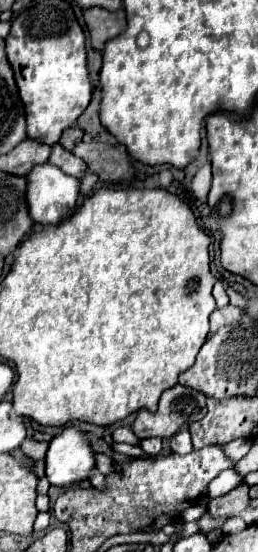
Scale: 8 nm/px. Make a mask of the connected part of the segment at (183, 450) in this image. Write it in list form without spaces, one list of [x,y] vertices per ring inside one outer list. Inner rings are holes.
[[[181,428],[173,438],[171,438],[171,450],[177,452],[177,454],[187,454],[193,450],[193,444],[191,444],[191,434],[189,434],[189,428]]]

